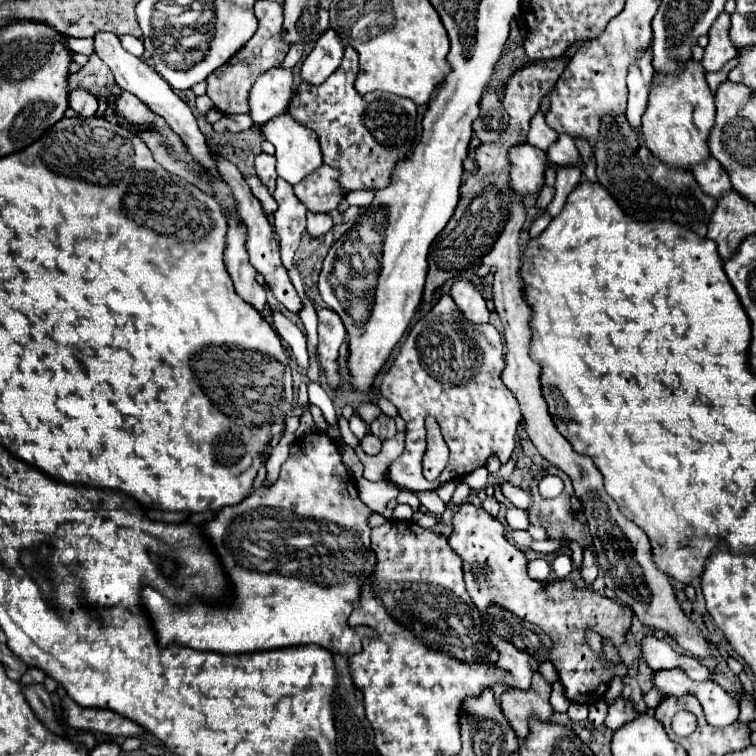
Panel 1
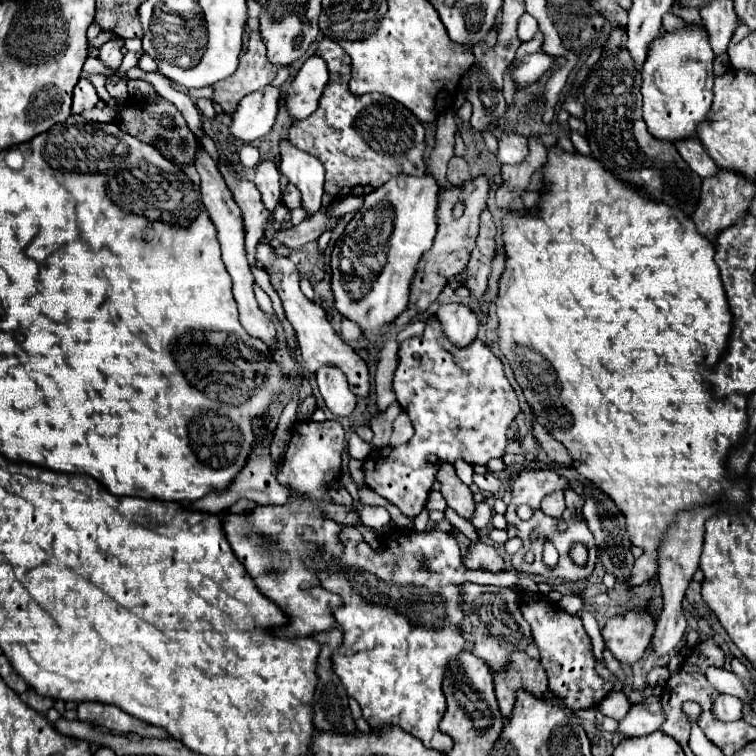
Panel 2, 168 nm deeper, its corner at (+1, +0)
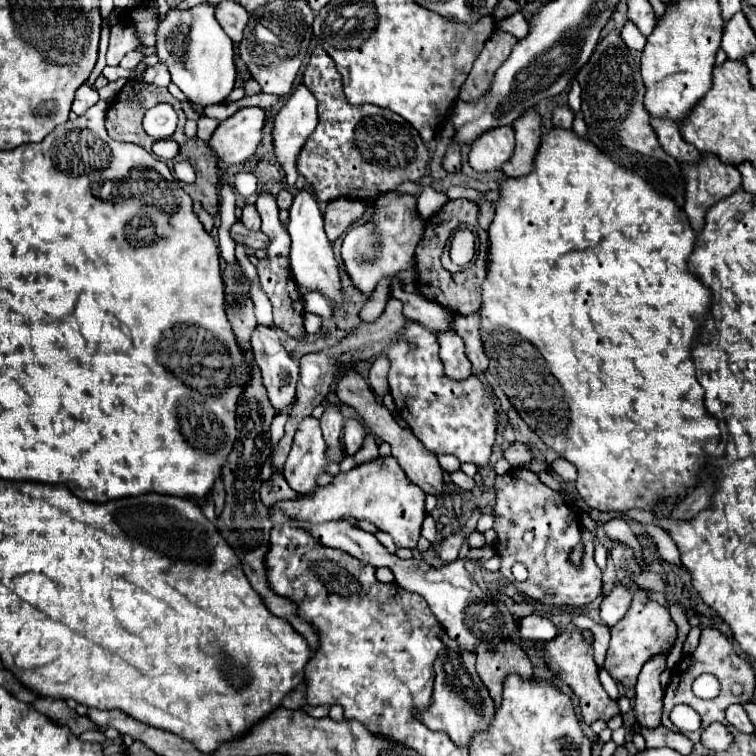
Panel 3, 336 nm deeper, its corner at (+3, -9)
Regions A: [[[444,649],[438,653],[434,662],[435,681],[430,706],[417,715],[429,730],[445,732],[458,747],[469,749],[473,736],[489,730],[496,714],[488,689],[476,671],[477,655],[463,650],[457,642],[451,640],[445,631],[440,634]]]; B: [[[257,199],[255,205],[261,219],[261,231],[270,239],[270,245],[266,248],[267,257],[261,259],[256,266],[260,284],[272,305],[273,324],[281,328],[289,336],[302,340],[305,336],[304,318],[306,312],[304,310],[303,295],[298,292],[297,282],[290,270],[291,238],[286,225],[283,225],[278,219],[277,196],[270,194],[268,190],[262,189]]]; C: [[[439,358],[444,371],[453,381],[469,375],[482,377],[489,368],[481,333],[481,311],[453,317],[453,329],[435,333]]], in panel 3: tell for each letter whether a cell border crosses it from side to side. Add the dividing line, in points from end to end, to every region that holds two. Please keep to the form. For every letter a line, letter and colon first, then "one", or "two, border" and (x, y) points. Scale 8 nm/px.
A: one
B: one
C: two, border (454, 328), (454, 331), (464, 342), (465, 353), (470, 361), (472, 374)

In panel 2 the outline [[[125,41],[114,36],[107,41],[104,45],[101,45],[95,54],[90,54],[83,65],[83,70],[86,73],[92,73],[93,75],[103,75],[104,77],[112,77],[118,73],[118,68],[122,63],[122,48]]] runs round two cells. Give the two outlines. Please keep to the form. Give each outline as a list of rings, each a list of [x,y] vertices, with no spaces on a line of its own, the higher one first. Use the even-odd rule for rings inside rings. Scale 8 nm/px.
[[[114,36],[107,43],[101,45],[101,48],[96,51],[95,55],[107,67],[118,70],[123,60],[122,48],[124,47],[124,43],[125,41],[122,38]]]
[[[90,54],[90,56],[88,56],[83,65],[83,70],[86,71],[86,73],[103,75],[107,78],[118,73],[117,69],[111,69],[111,67],[107,67],[104,63],[102,63],[102,61],[98,59],[97,55],[95,54]]]

